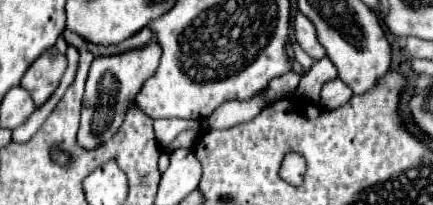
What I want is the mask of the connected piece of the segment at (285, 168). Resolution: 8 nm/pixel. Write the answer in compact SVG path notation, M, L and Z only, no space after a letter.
M288 152L280 166L280 178L292 186L300 186L306 172L306 160L298 152Z

